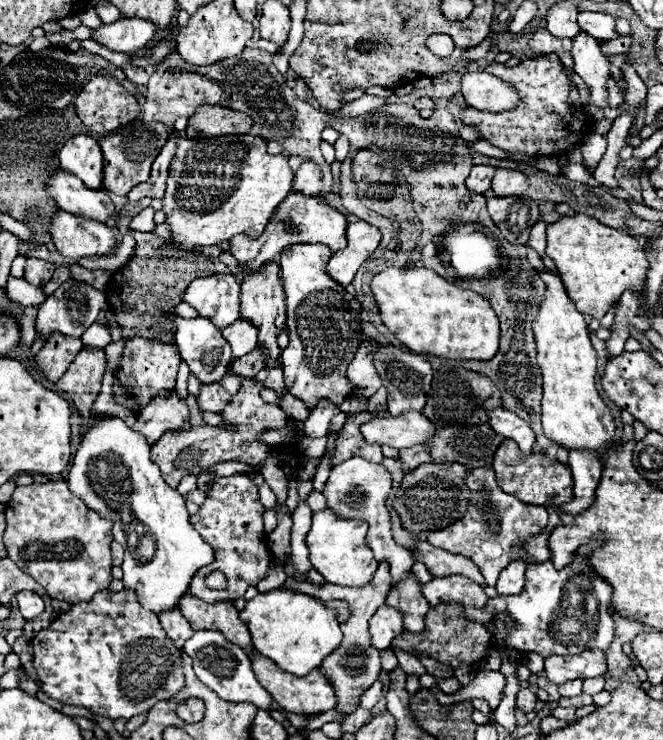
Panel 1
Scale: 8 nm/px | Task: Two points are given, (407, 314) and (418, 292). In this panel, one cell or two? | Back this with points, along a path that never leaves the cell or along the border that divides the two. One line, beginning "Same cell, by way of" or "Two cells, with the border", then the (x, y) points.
Same cell, by way of (407, 300)

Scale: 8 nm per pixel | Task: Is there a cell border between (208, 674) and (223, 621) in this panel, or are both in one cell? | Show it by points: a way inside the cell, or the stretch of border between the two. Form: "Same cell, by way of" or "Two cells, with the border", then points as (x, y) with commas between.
Two cells, with the border (194, 631), (218, 630), (225, 635), (229, 642), (236, 644), (250, 656)

